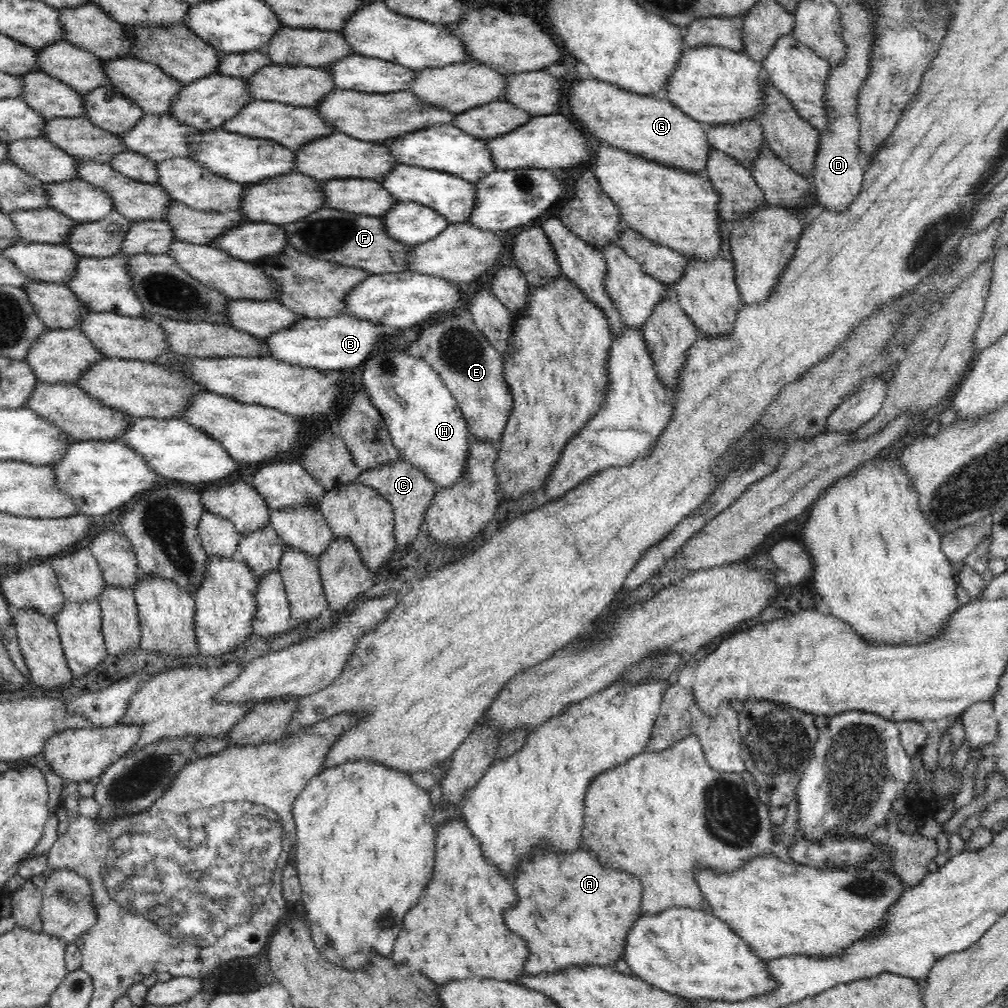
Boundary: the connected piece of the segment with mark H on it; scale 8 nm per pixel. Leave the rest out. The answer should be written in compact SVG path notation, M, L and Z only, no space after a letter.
M374 349L363 365L362 384L371 402L385 420L391 442L401 454L400 458L419 468L431 481L438 482L439 487L451 487L461 479L465 471L469 445L473 438L458 402L440 376L426 363L424 357L417 357L408 350L382 352Z

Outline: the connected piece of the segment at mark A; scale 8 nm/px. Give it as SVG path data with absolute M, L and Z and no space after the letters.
M583 845L578 852L538 850L534 858L528 854L516 880L520 898L506 910L504 922L528 943L525 972L536 976L576 965L614 967L614 961L623 958L628 931L642 916L643 885L632 874L604 866Z

